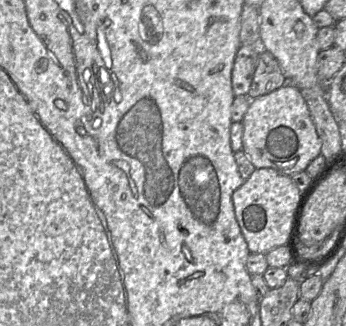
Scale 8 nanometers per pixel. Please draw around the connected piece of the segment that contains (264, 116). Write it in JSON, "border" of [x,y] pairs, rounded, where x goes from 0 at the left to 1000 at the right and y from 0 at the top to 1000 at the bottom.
{"border":[[[829,255],[783,285],[725,304],[697,371],[705,469],[740,518],[789,515],[844,540],[879,525],[922,472],[928,429],[916,411],[870,276]]]}

